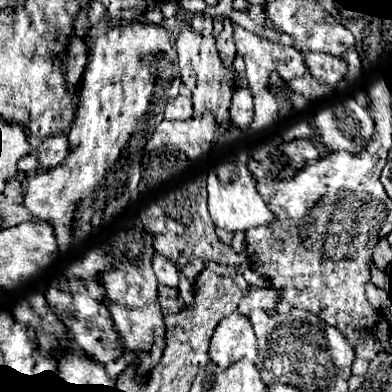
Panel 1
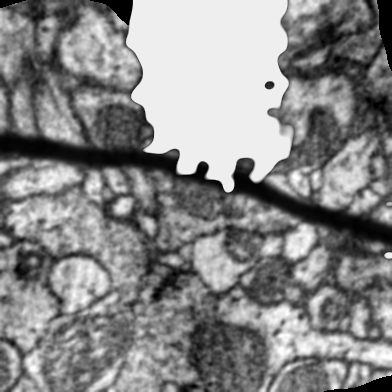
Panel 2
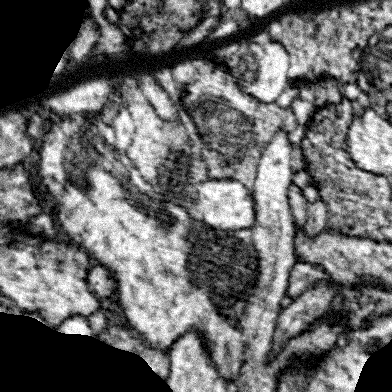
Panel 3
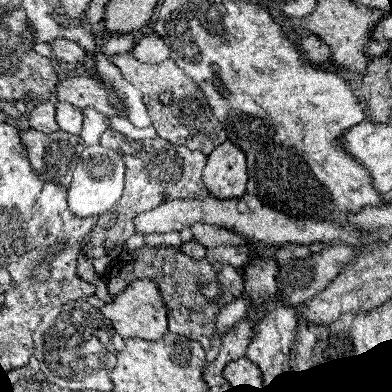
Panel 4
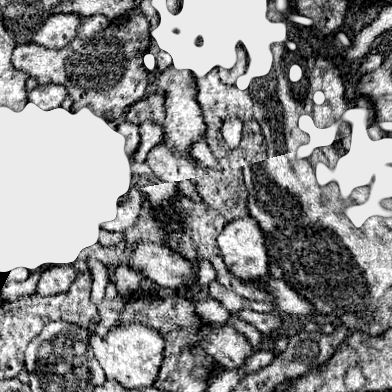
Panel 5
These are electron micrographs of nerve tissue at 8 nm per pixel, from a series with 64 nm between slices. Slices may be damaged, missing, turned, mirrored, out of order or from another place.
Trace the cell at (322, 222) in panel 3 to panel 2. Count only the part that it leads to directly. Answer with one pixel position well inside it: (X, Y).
(93, 183)

